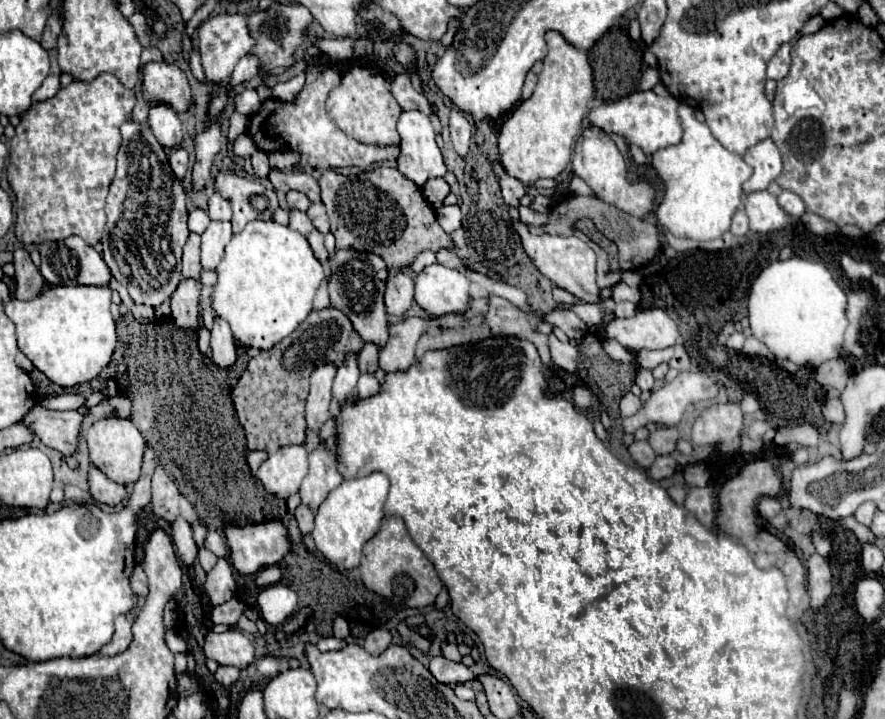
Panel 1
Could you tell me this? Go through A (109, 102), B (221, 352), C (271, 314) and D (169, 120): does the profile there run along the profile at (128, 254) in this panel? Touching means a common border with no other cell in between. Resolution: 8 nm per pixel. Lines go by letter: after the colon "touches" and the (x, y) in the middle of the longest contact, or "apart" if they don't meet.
A: touches (113, 178)
B: apart
C: apart
D: touches (154, 135)

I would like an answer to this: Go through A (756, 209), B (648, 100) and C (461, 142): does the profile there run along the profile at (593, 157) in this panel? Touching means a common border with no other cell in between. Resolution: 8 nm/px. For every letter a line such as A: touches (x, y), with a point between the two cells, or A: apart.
A: apart
B: touches (601, 129)
C: apart

